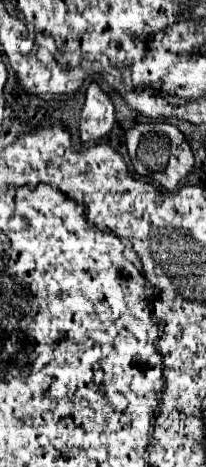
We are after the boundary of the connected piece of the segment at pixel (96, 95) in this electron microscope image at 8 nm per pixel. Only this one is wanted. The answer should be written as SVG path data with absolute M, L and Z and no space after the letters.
M95 84L95 90L87 90L85 106L83 106L81 118L79 118L79 138L81 138L81 144L87 144L89 140L105 138L111 132L113 124L115 124L113 102Z

